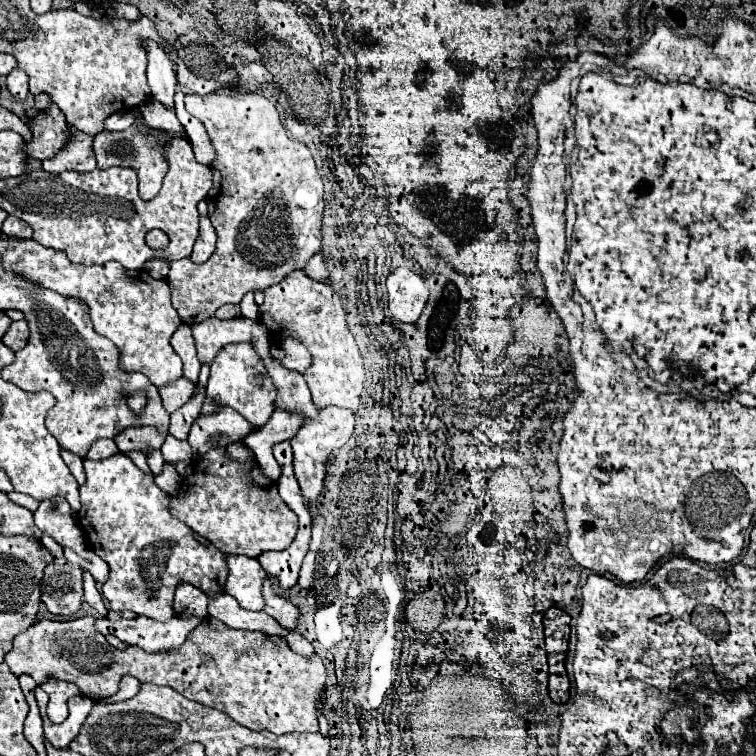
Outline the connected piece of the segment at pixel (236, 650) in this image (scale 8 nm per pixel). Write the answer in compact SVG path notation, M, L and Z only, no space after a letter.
M82 616L72 622L40 620L14 638L14 648L4 656L4 662L16 676L30 674L38 684L48 676L66 680L76 684L80 694L92 698L114 696L120 680L134 676L140 682L170 686L184 698L216 708L252 730L288 734L318 732L320 728L316 700L326 682L322 658L292 652L282 636L232 630L216 618L206 618L182 648L158 656L132 646L118 650L106 642L94 624L94 616Z

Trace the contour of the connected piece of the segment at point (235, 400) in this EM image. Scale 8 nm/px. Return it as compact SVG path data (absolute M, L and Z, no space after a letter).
M230 344L222 348L222 352L214 358L210 366L210 380L208 380L206 394L234 408L254 426L264 426L274 412L274 406L272 406L274 404L274 384L262 360L254 352L252 344Z

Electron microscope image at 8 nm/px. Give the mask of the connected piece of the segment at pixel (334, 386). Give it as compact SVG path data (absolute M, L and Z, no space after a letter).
M292 272L282 282L266 288L264 296L264 304L258 308L258 320L278 338L296 338L312 354L312 364L304 372L304 380L314 404L318 408L332 404L356 412L364 390L364 364L356 340L346 326L342 302L332 286L310 280L304 272Z

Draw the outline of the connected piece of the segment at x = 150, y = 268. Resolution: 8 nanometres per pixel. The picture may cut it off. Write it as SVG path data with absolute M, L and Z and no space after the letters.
M164 258L152 260L150 264L146 264L146 271L153 278L167 278L170 265Z

